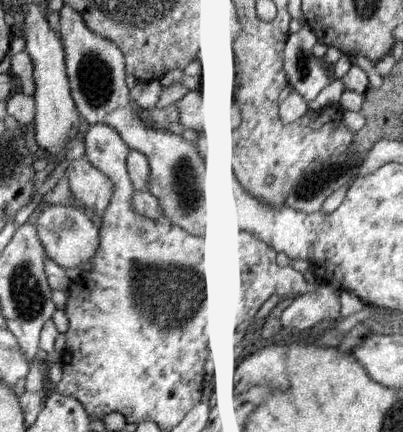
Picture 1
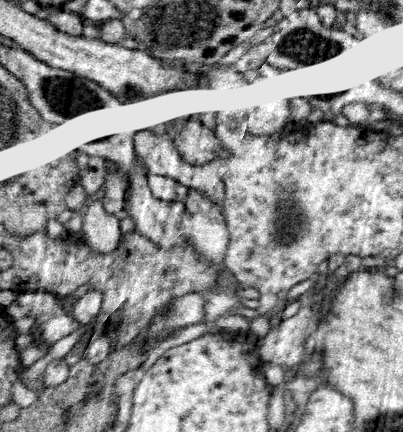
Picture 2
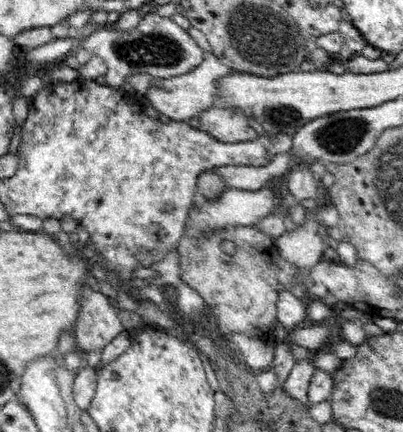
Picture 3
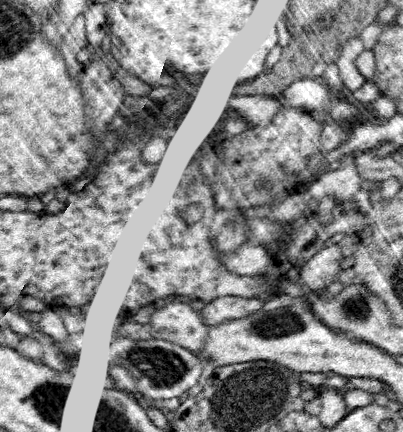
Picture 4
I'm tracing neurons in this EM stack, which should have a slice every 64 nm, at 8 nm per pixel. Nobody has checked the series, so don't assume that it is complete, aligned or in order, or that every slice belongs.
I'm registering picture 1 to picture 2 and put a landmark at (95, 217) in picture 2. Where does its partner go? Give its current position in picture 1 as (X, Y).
(190, 104)

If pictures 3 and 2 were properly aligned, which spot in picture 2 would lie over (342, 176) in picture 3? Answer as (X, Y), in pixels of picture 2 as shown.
(69, 161)

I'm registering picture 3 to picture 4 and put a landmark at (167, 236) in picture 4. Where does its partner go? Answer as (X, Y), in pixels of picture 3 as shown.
(146, 183)

